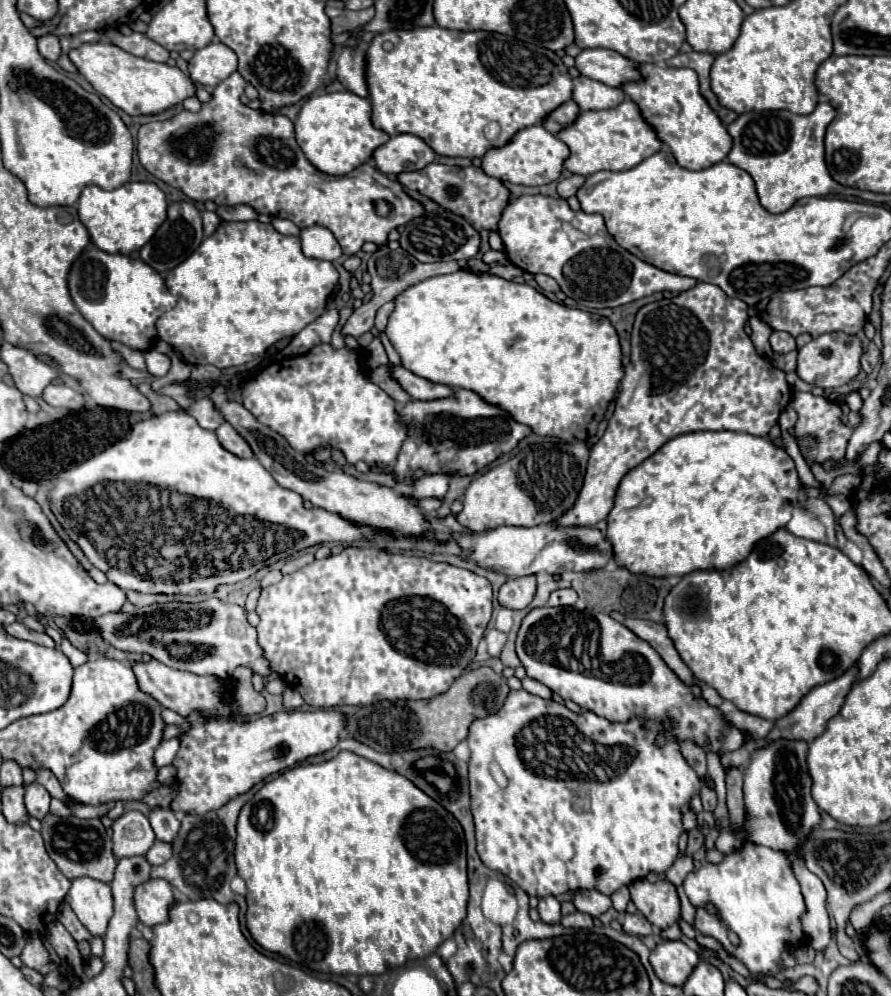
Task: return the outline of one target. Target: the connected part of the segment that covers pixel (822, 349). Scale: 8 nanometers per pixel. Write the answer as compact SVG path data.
M843 332L823 334L803 348L797 350L797 374L801 380L813 386L821 386L825 390L839 388L851 382L861 372L861 342L857 336L849 336Z

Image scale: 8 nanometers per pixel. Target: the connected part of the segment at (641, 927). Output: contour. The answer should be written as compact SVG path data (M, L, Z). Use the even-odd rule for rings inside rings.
M625 914L623 930L625 930L627 934L645 936L645 934L647 934L647 918L641 916L641 914Z

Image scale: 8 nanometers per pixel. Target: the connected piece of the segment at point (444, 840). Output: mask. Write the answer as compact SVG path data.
M333 748L321 755L312 756L308 759L300 762L291 770L285 770L283 774L279 774L275 780L267 782L261 786L261 790L257 790L257 794L241 808L241 814L239 814L239 820L237 820L237 840L235 840L235 862L237 862L237 872L239 876L245 880L247 884L247 914L245 914L245 926L247 930L251 932L253 940L269 950L269 952L275 952L275 954L281 954L293 962L297 962L299 966L307 968L307 970L313 970L313 972L327 972L327 974L355 974L355 976L363 976L363 974L383 974L395 966L403 966L405 962L411 962L411 960L421 960L421 958L427 958L429 954L433 954L437 950L437 946L447 940L449 936L453 936L455 928L465 920L465 914L467 914L467 900L469 900L469 884L467 884L467 864L465 864L465 838L463 838L463 828L461 824L453 818L451 812L447 812L439 802L435 802L433 798L429 798L425 792L421 792L411 780L407 780L405 776L393 772L393 770L387 770L383 766L379 766L376 762L367 760L359 754L353 754L353 752L337 752L333 754Z

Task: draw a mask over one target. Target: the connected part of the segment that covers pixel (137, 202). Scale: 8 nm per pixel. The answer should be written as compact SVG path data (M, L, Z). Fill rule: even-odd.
M127 182L115 190L103 190L99 186L85 186L79 204L79 220L85 224L91 242L109 254L131 254L145 246L153 232L163 224L167 212L167 200L161 188L153 182Z

